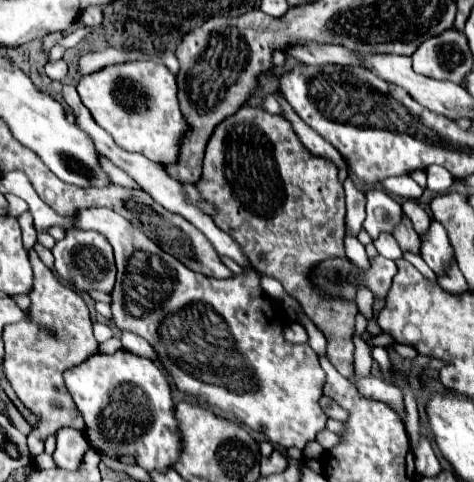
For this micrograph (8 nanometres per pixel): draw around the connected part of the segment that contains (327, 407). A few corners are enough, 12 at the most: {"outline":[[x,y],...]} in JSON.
{"outline":[[320,397],[322,411],[336,421],[346,421],[348,413],[332,399]]}

